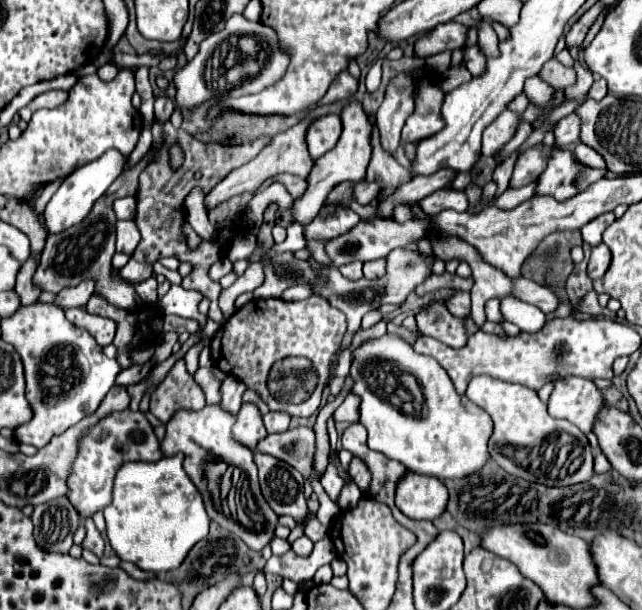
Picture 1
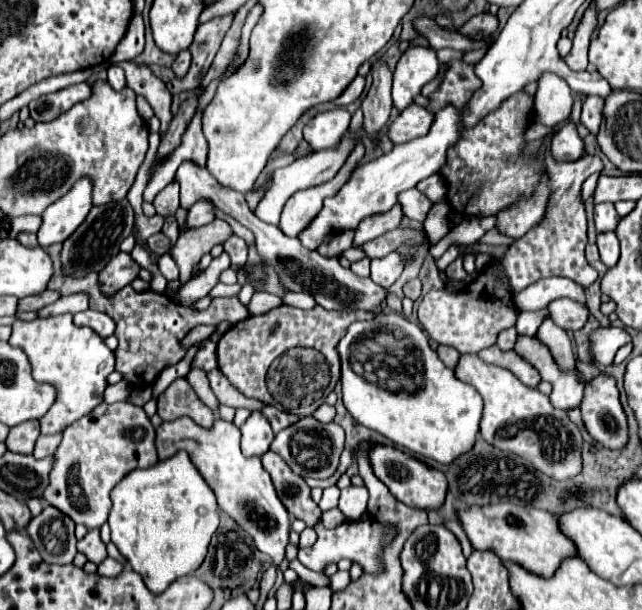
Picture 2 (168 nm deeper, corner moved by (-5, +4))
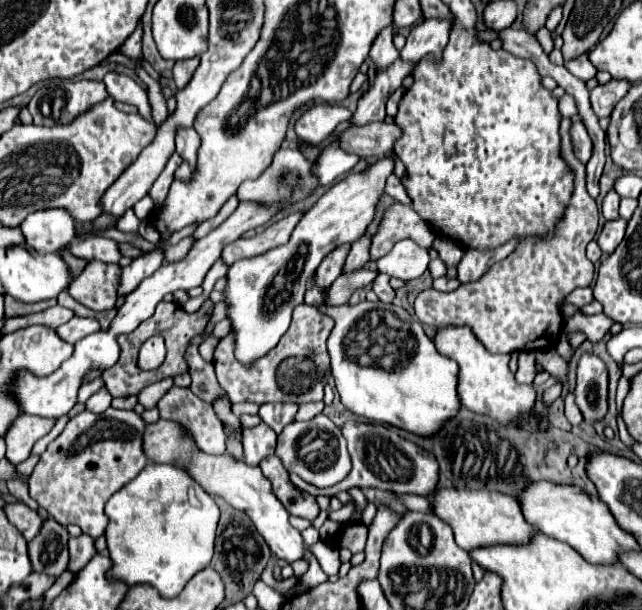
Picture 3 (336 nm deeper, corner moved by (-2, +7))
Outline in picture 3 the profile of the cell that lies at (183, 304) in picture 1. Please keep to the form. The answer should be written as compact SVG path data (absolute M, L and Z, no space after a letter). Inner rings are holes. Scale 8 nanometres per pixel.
M164 379L164 381L158 381L154 385L148 385L138 393L138 403L144 405L146 409L152 409L152 407L156 407L156 403L162 399L162 395L170 387L172 387L172 379Z

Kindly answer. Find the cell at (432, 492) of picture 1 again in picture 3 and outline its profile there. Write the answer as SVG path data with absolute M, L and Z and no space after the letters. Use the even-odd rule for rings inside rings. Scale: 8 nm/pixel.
M348 421L342 427L342 435L348 441L348 453L350 453L350 459L352 459L350 475L342 483L338 483L334 487L318 489L318 487L302 481L298 475L292 473L290 481L300 491L306 491L306 493L310 493L314 497L318 497L318 495L334 497L338 491L348 491L352 487L358 487L358 489L376 487L376 489L394 491L394 493L414 493L414 495L428 497L432 493L432 489L436 489L436 485L438 485L436 457L432 457L430 451L418 447L416 443L400 437L398 429L392 429L392 427L380 425L380 423Z

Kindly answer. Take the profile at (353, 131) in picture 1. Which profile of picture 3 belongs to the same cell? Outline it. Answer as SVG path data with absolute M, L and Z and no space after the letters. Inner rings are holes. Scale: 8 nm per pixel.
M290 213L282 221L272 223L266 231L258 233L256 237L250 237L250 239L240 237L238 241L234 241L234 243L230 243L230 245L224 247L222 261L230 267L236 259L256 257L256 255L262 255L262 253L278 247L278 245L288 243L290 233L296 227L296 223L300 221L300 217L302 217L302 213Z

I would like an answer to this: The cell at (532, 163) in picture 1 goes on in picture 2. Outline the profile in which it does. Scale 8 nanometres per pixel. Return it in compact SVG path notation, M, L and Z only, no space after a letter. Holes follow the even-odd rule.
M565 122L551 140L551 156L555 160L577 160L583 154L583 140L575 132L575 124Z

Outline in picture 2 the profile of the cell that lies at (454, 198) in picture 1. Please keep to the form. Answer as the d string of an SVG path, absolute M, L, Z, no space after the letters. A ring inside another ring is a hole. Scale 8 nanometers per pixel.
M417 188L401 192L399 194L399 204L403 206L403 214L413 218L413 220L423 220L433 206L433 202L423 192L419 192Z

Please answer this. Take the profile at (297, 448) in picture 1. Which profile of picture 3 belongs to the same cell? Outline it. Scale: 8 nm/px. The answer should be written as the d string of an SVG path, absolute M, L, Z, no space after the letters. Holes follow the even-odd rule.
M316 415L310 421L294 421L278 435L276 455L282 459L288 473L296 473L314 487L332 487L350 473L350 457L340 429L326 417Z

